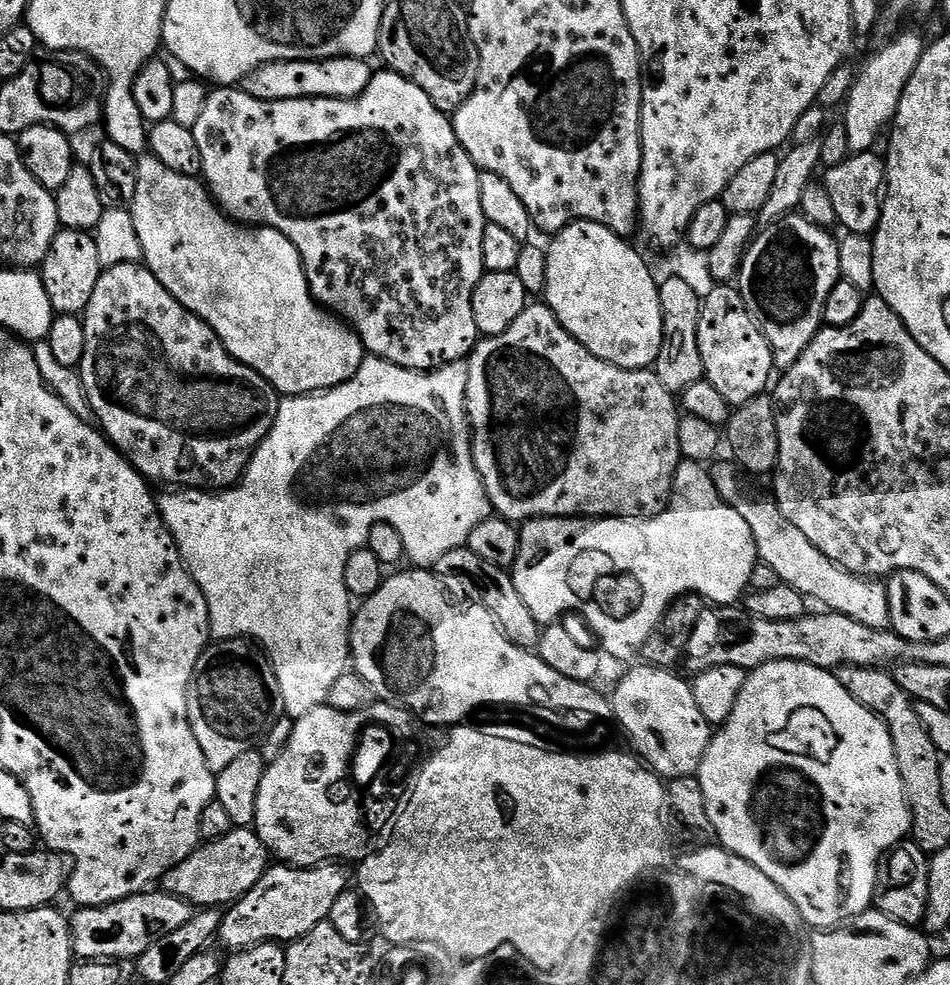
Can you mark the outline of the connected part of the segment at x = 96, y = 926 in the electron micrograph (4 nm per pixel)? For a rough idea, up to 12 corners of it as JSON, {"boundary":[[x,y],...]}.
{"boundary":[[140,892],[71,913],[77,961],[135,961],[194,915]]}

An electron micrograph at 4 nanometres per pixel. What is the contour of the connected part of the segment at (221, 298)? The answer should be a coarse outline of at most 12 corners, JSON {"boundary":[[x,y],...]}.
{"boundary":[[141,155],[143,263],[285,397],[364,343],[298,250]]}

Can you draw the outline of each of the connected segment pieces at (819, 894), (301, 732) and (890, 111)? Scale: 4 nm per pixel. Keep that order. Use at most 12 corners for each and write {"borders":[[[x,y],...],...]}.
{"borders":[[[829,669],[748,672],[712,832],[812,930],[873,907],[912,811]],[[355,720],[293,723],[265,767],[254,831],[297,868],[348,862],[328,786],[350,770]],[[896,36],[868,60],[843,105],[850,153],[896,118],[926,40]]]}

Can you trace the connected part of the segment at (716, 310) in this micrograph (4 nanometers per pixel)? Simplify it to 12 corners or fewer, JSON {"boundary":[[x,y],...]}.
{"boundary":[[739,287],[703,297],[698,350],[728,403],[761,395],[772,348]]}

